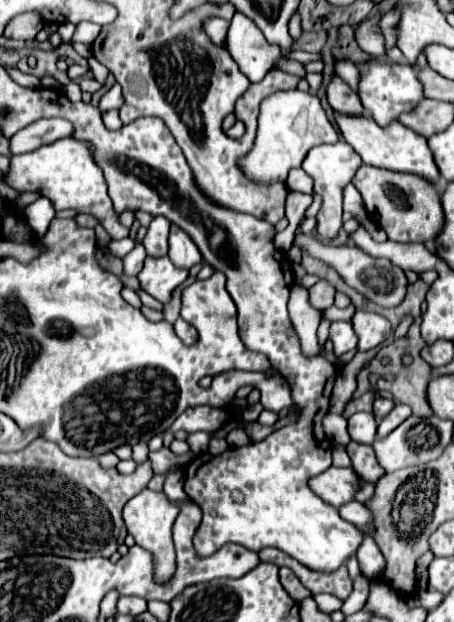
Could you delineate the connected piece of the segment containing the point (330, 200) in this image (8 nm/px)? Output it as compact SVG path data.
M337 141L333 145L317 145L305 157L303 169L305 169L305 173L309 173L313 177L315 193L321 197L321 209L317 213L317 235L319 237L325 237L329 241L337 239L339 229L343 225L343 221L341 221L341 215L343 215L343 187L353 179L359 165L361 165L361 157L345 141Z

